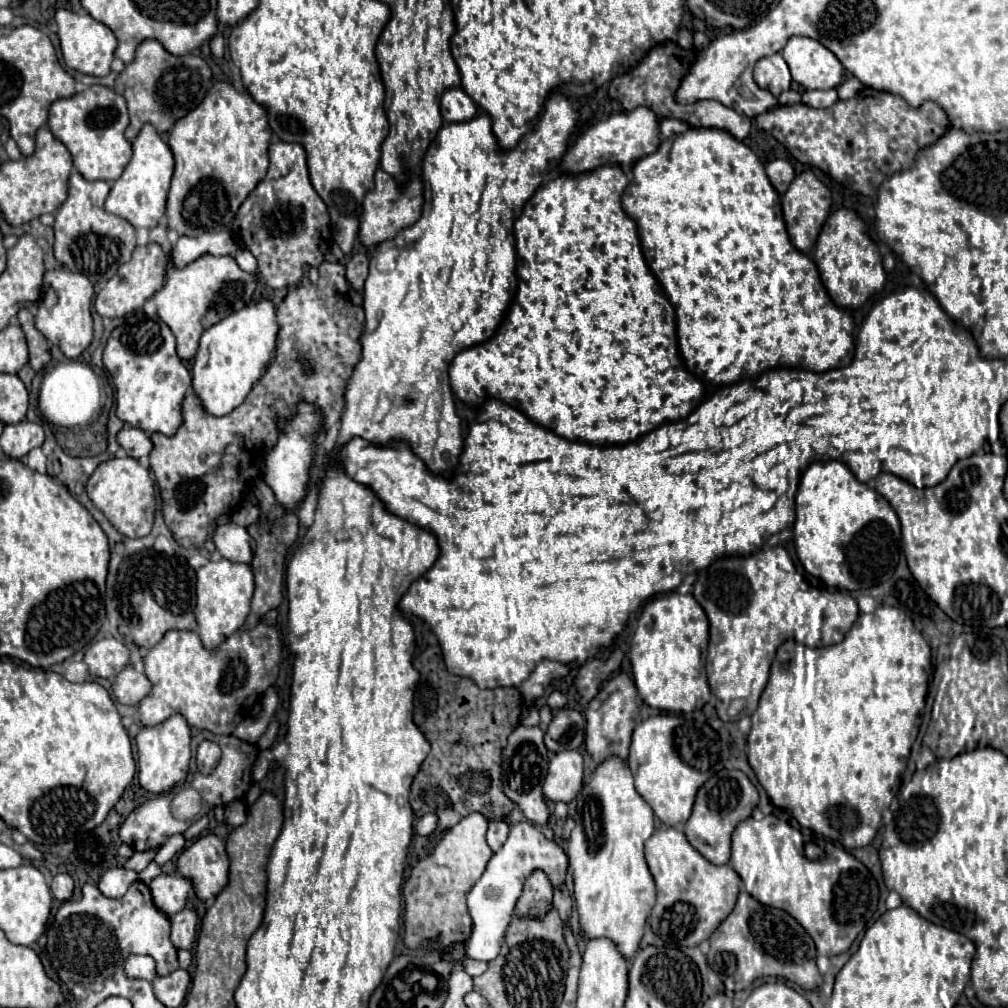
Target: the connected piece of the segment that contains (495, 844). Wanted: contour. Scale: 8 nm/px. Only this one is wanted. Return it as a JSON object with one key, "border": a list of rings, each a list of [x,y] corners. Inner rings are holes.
{"border":[[[497,819],[489,823],[489,831],[487,831],[487,843],[493,851],[499,851],[503,847],[503,843],[507,841],[507,833],[509,833],[509,825],[505,819]]]}

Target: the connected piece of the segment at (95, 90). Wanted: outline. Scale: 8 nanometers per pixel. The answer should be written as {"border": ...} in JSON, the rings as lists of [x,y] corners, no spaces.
{"border":[[[91,85],[83,93],[55,101],[49,109],[47,125],[55,139],[69,149],[73,167],[89,181],[103,179],[111,183],[119,179],[127,161],[131,159],[131,143],[123,135],[129,125],[127,105],[125,99],[109,87]]]}

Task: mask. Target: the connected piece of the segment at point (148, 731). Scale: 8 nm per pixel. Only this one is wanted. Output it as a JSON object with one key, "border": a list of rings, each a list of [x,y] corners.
{"border":[[[173,715],[159,725],[143,727],[141,733],[135,737],[135,743],[137,743],[141,789],[161,795],[161,793],[169,793],[177,783],[185,781],[189,771],[189,759],[191,759],[191,735],[183,715]]]}

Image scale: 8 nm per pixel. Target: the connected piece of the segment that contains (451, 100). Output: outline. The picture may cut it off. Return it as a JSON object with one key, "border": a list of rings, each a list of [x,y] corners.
{"border":[[[447,89],[441,97],[441,115],[447,123],[469,121],[477,115],[477,105],[471,101],[471,97],[467,97],[463,89]]]}

